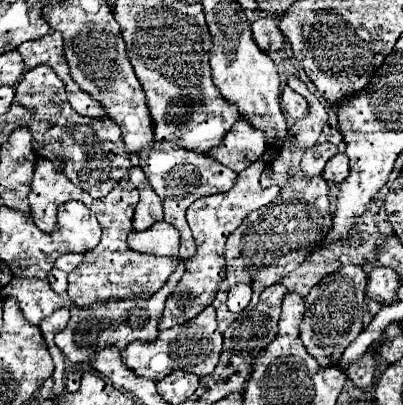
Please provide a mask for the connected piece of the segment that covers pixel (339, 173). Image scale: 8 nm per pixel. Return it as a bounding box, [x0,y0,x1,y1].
[322,153,348,183]

